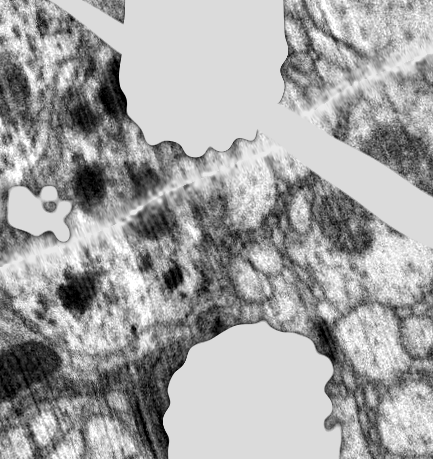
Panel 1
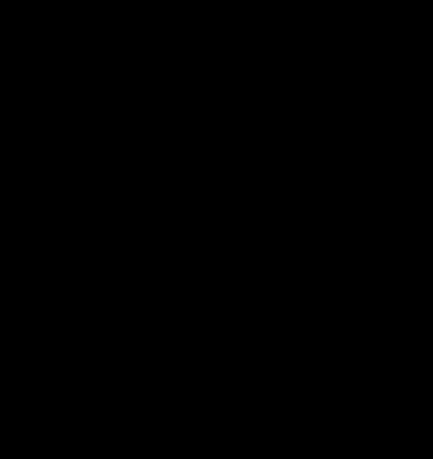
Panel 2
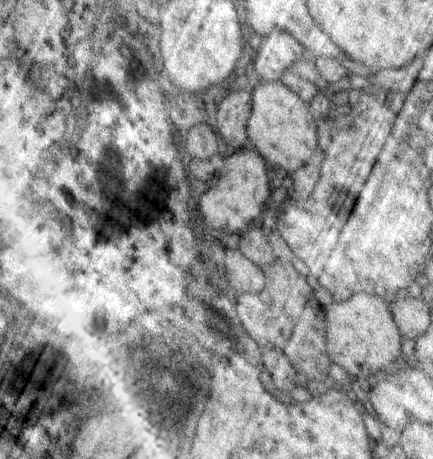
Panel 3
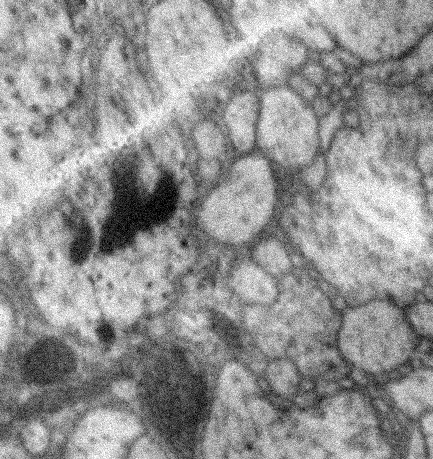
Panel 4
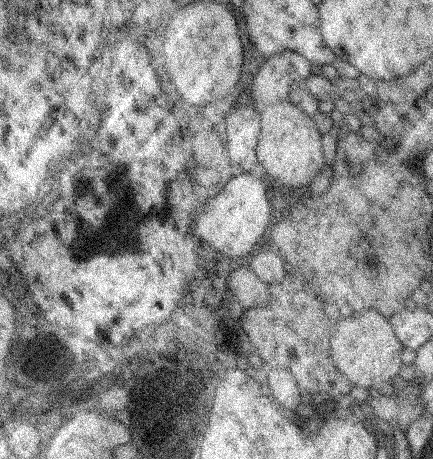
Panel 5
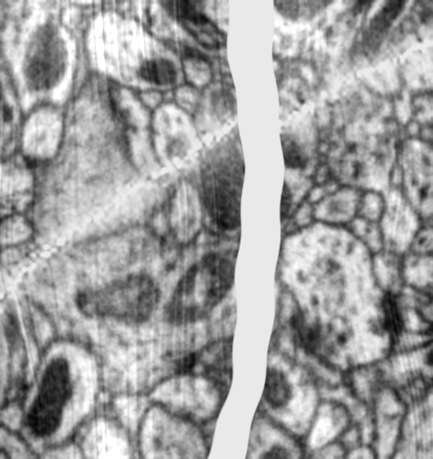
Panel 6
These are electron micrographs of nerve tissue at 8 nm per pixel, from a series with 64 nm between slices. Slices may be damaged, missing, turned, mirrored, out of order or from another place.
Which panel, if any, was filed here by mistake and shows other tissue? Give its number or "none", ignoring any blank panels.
6

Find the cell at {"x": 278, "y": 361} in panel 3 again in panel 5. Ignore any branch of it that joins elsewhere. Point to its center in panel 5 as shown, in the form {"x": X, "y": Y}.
{"x": 283, "y": 390}

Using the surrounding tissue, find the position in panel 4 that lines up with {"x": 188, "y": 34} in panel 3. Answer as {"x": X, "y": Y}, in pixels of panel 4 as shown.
{"x": 172, "y": 36}

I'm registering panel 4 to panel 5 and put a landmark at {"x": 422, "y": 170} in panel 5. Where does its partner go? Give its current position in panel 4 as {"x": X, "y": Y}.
{"x": 412, "y": 163}

